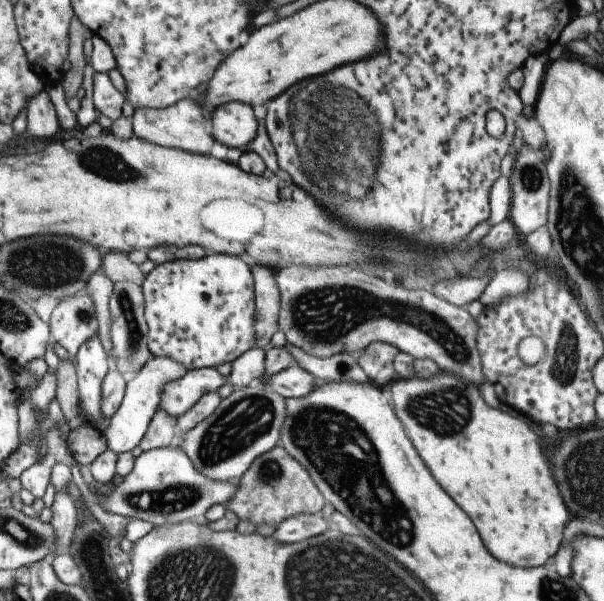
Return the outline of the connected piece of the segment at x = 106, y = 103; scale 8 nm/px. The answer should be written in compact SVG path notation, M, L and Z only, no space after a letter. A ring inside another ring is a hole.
M94 72L92 78L92 101L94 108L112 121L121 115L124 95L110 81L107 73Z

